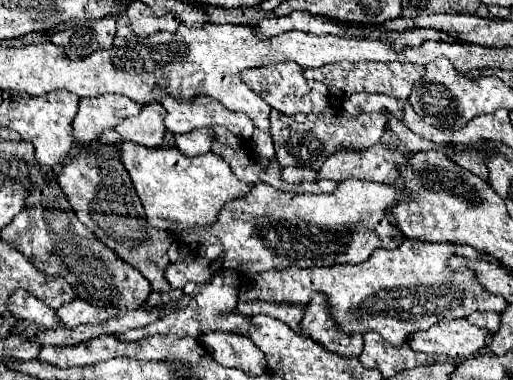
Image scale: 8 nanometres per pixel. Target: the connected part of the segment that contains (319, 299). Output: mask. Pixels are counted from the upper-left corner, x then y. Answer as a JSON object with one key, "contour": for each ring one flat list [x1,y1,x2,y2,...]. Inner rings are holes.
{"contour":[[319,292,313,294,311,302,307,304,301,326,303,326,301,330,305,332,305,336,313,338,315,342,325,346,333,354,349,358,349,356,359,356,363,350,361,334,351,336,351,334,339,332,339,328,335,328,333,316,331,316,331,306,329,306,325,294,319,294]]}

